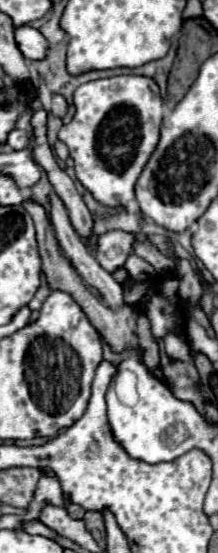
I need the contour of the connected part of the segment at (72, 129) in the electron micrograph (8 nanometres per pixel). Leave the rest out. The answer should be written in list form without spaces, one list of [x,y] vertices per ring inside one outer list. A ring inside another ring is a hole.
[[[119,75],[109,79],[97,79],[81,85],[75,91],[75,117],[69,125],[63,125],[59,139],[69,147],[71,159],[75,161],[77,179],[83,187],[93,193],[97,201],[107,207],[125,207],[133,199],[133,187],[141,175],[147,159],[159,141],[159,127],[163,119],[163,99],[159,97],[157,85],[149,77],[141,75]]]

